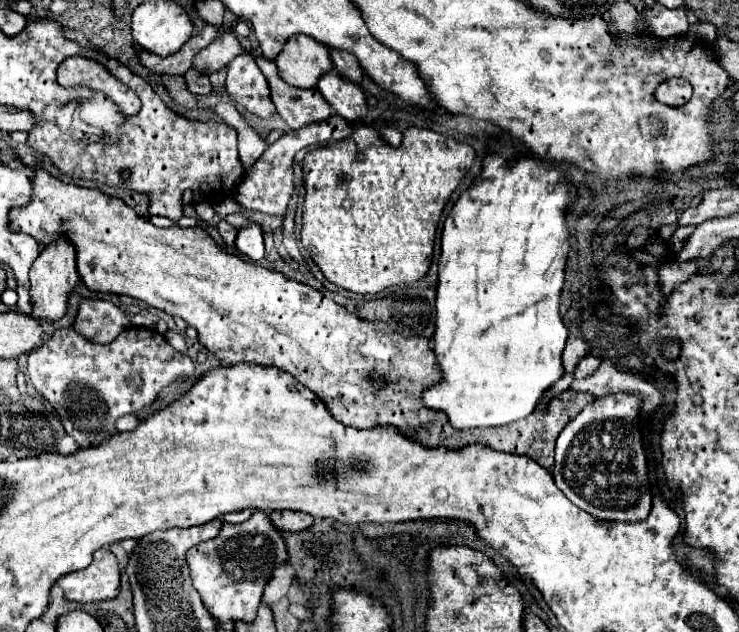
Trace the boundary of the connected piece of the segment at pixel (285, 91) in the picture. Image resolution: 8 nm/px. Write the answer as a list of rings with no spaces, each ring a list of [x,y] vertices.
[[[258,58],[256,60],[262,74],[270,84],[270,96],[278,110],[278,116],[292,128],[298,130],[310,122],[326,120],[332,114],[332,108],[322,100],[322,94],[316,88],[296,88],[278,78],[274,62]]]

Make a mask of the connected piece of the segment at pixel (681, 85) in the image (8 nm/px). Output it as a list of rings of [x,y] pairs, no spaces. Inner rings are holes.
[[[680,78],[664,80],[654,90],[654,98],[664,102],[664,104],[668,104],[668,106],[680,106],[690,96],[692,96],[692,86],[686,80],[680,80]]]

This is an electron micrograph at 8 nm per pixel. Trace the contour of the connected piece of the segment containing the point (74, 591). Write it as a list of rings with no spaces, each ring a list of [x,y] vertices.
[[[110,548],[94,552],[94,560],[88,568],[64,574],[58,578],[66,600],[72,602],[102,602],[114,598],[120,592],[118,560]]]

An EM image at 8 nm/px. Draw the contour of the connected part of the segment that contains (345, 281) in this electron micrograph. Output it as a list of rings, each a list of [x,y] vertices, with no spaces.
[[[362,124],[350,138],[306,152],[302,162],[306,196],[300,240],[326,280],[358,294],[376,294],[388,286],[414,282],[426,276],[444,204],[476,158],[472,146],[456,140],[454,146],[448,146],[450,140],[452,138],[446,134],[408,126],[402,132],[402,144],[392,146],[380,136],[376,126]]]

